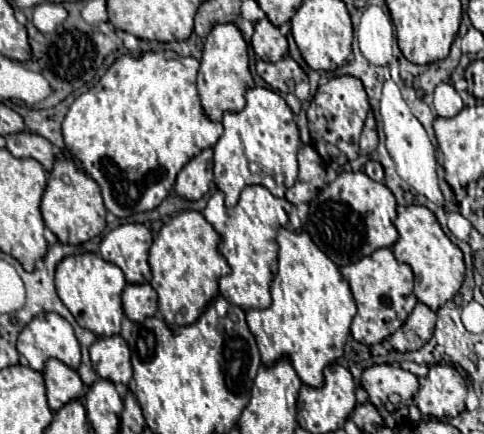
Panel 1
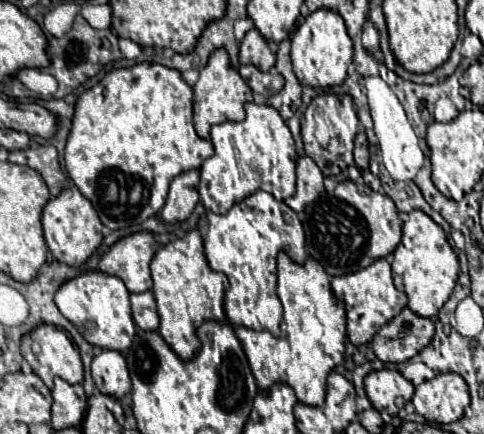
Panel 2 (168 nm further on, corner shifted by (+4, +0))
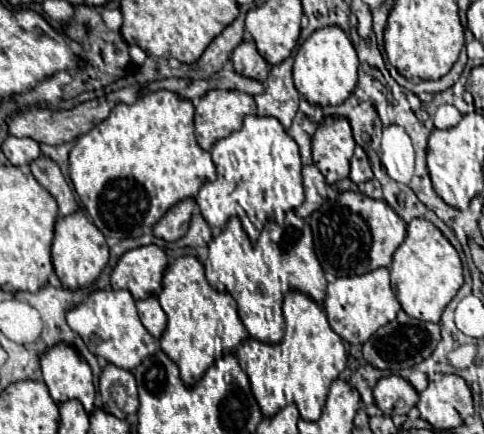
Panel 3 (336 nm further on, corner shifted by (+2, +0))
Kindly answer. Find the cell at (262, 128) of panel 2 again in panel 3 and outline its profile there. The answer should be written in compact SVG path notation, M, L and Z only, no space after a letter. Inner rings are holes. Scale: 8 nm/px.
M245 116L241 130L213 144L211 156L217 166L217 180L205 180L197 194L197 204L209 226L225 228L227 220L237 216L249 226L251 232L247 234L255 242L267 218L283 224L285 212L303 202L299 148L275 116Z

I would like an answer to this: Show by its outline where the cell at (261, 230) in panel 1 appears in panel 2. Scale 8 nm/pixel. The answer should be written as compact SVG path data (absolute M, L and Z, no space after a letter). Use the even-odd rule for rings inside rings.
M259 190L235 204L227 214L209 212L207 220L209 228L203 240L207 264L211 270L223 272L229 278L229 290L225 294L227 318L233 326L279 332L283 314L275 292L277 254L287 252L287 256L297 264L307 260L305 232L297 214L291 212L285 202Z

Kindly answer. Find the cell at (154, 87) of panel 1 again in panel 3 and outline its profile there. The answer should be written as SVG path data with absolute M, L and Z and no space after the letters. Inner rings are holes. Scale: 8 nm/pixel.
M141 88L141 94L133 104L119 102L103 122L95 124L87 134L77 138L69 152L69 176L87 214L105 236L129 238L149 234L155 222L175 202L187 196L195 196L205 180L217 178L211 154L195 140L193 116L193 102L179 96L177 92L153 92L149 88Z

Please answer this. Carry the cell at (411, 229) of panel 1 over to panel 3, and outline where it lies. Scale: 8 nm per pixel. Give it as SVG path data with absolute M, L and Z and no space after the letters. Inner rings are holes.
M413 218L407 224L407 238L393 254L389 272L401 308L417 320L439 322L443 308L463 286L463 266L457 250L443 232L425 218Z

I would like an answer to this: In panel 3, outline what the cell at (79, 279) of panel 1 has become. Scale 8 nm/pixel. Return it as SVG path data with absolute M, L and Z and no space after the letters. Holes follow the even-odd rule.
M105 288L91 292L81 304L67 310L67 324L85 340L85 346L95 356L103 356L107 362L125 370L135 368L145 356L151 356L157 350L155 338L149 336L137 316L135 298L129 290Z

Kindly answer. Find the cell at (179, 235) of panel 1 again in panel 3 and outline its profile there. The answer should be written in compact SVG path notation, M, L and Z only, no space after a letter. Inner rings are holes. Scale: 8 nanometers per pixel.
M179 256L163 274L163 290L157 296L167 314L167 328L159 340L163 352L179 366L181 380L191 386L213 360L225 352L235 352L237 344L249 336L237 316L237 304L227 290L215 290L203 272L203 264L195 256Z

